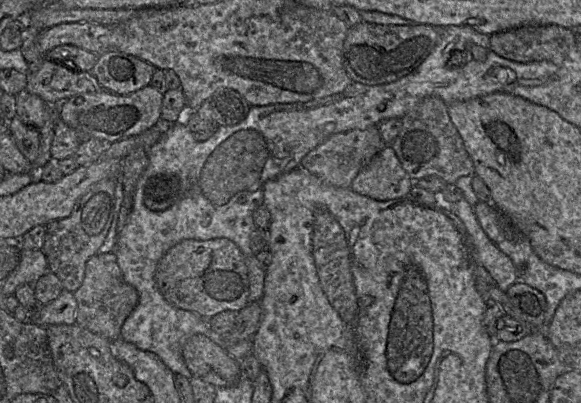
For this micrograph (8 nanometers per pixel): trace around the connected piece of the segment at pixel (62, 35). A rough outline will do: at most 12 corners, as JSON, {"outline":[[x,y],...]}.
{"outline":[[62,23],[40,32],[42,54],[73,45],[98,56],[114,50],[110,26]]}

